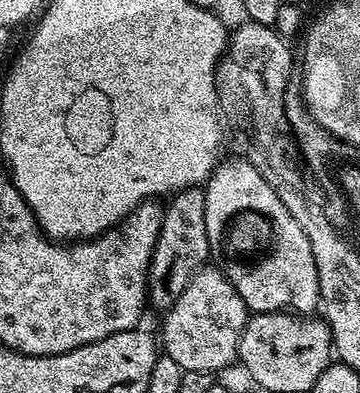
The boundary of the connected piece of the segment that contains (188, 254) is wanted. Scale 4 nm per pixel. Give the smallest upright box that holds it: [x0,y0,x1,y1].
[147,186,210,312]

